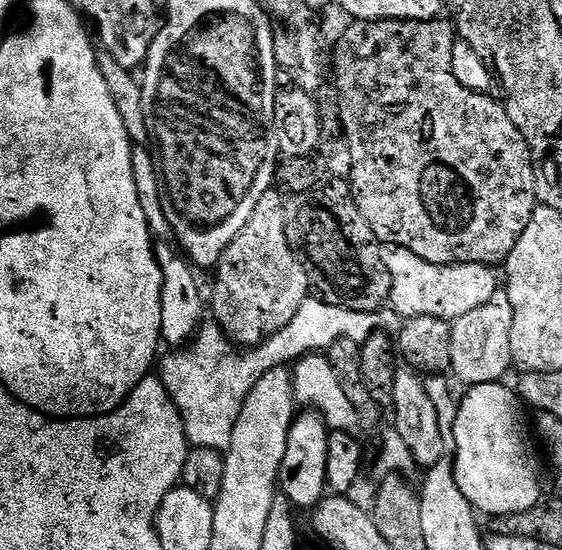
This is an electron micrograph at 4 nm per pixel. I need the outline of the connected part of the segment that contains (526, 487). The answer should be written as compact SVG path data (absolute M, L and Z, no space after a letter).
M505 382L481 383L469 388L461 396L454 423L454 439L452 462L456 485L470 502L475 512L483 511L486 517L497 517L508 513L524 513L524 509L532 509L543 502L542 475L538 472L538 459L534 456L534 447L530 444L532 431L528 419L522 416L524 404L516 394L513 386L505 387Z

